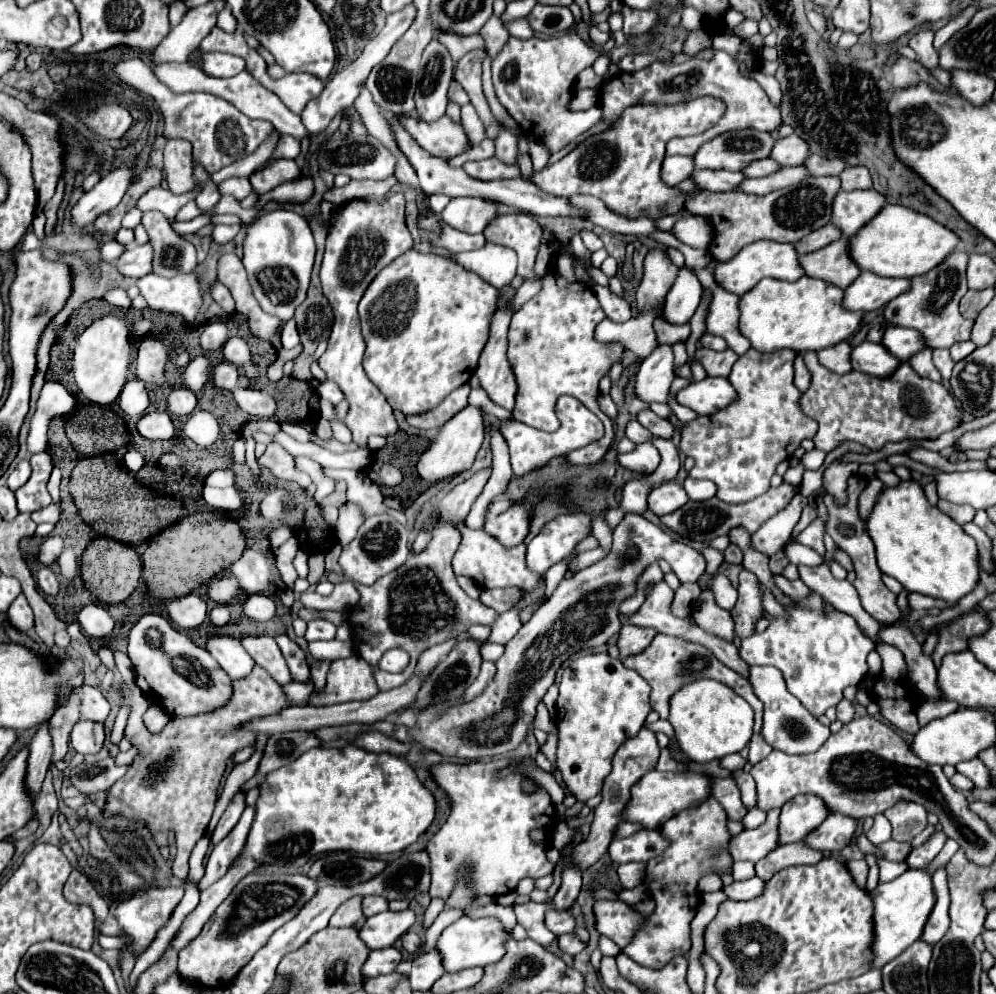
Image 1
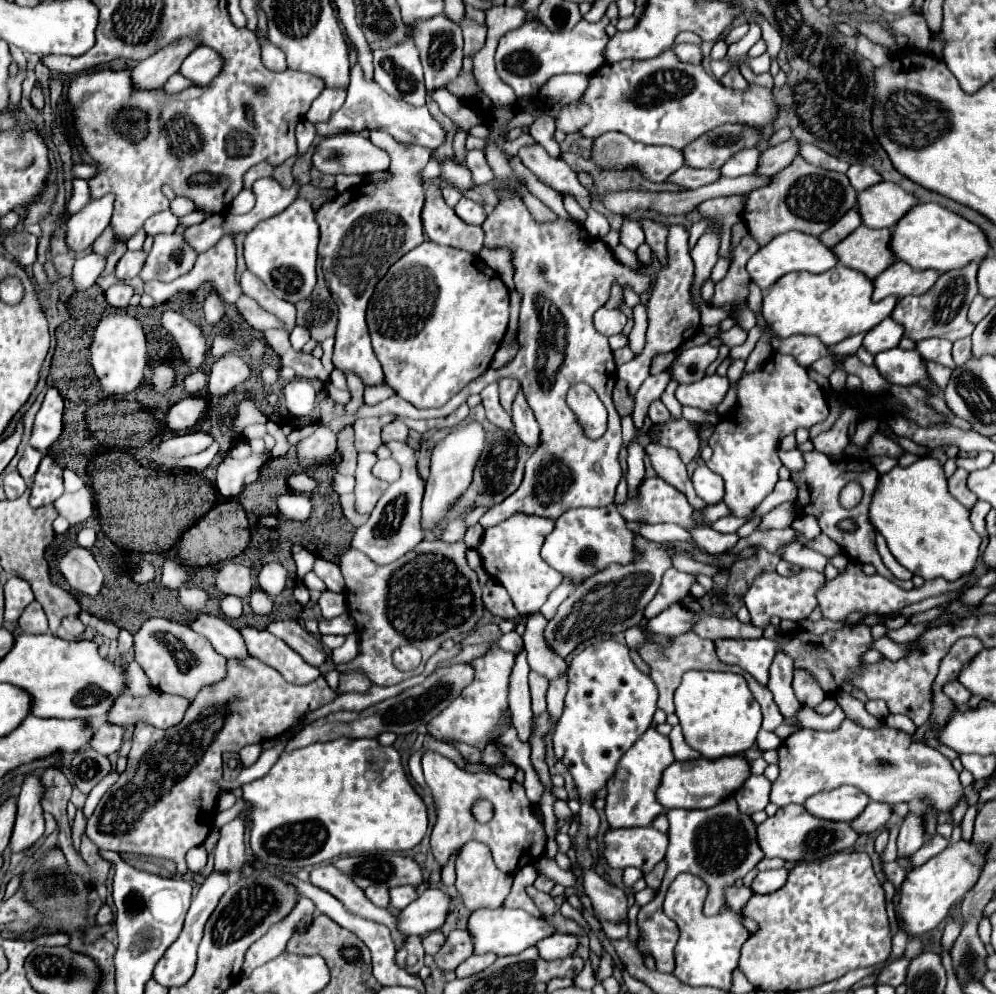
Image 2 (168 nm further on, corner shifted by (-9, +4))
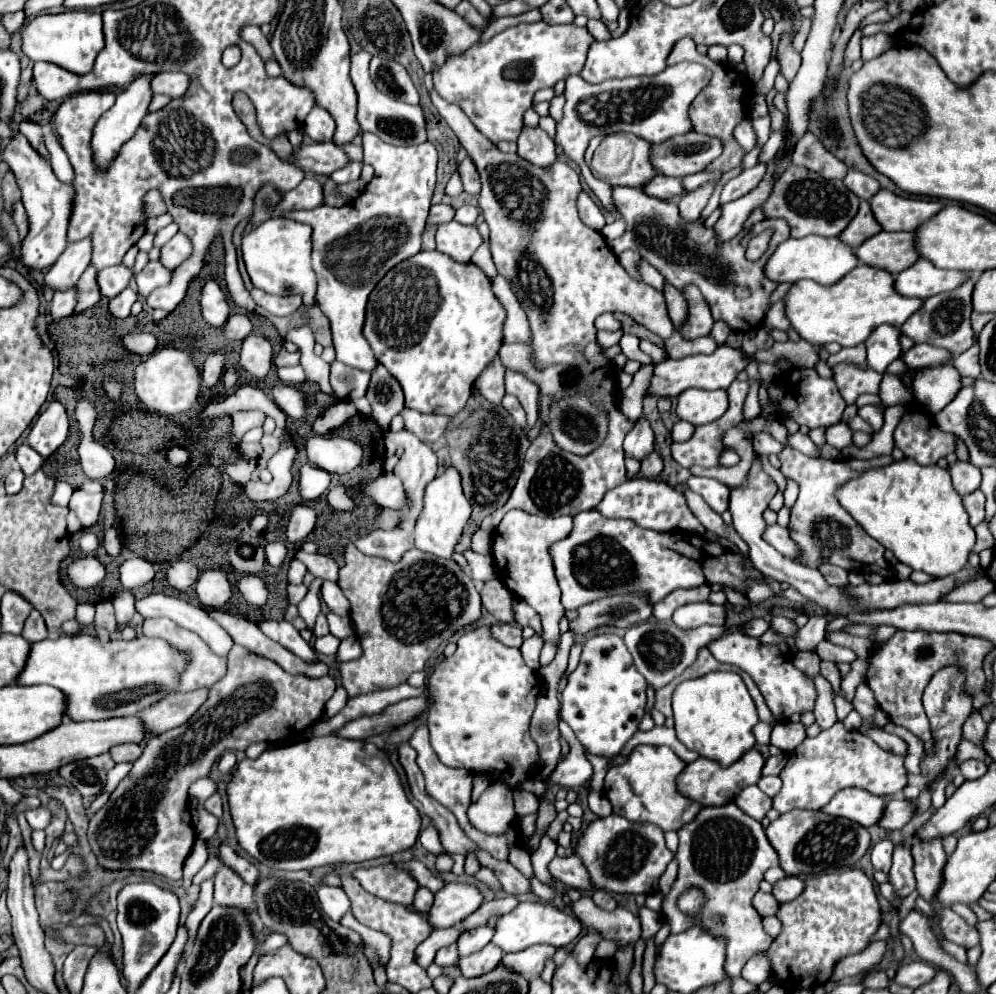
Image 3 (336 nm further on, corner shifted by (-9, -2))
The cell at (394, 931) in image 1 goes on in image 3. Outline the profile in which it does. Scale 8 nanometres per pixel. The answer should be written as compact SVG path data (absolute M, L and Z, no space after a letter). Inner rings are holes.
M446 884L436 892L428 920L434 924L434 928L456 926L468 914L472 914L482 904L482 900L482 892L472 884Z

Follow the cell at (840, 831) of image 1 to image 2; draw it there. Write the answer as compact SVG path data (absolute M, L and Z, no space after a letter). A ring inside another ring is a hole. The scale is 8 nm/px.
M870 802L870 804L864 808L864 812L850 822L850 826L852 826L858 834L870 834L870 832L882 828L884 822L886 822L890 816L892 816L892 810L890 810L888 804Z

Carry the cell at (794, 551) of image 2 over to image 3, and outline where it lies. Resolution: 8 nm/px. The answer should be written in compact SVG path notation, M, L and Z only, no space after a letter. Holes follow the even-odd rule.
M770 524L770 526L766 526L766 530L764 530L764 540L770 544L770 546L774 546L780 554L784 554L786 558L790 558L790 560L796 560L798 558L798 546L794 544L794 540L788 536L788 530L786 528L782 528L780 524Z

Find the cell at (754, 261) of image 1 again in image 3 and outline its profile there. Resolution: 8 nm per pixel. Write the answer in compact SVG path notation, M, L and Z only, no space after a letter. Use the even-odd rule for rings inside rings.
M804 236L804 238L788 238L782 242L776 252L770 256L766 264L766 276L774 282L790 282L810 278L818 284L832 286L840 278L844 278L852 268L858 266L858 258L854 250L838 238L824 238L824 236Z

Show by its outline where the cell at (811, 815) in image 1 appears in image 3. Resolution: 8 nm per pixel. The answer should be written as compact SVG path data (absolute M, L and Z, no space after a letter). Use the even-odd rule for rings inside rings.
M844 788L822 810L832 816L844 816L868 828L878 824L888 800L888 796L872 796L872 792L864 792L862 788Z

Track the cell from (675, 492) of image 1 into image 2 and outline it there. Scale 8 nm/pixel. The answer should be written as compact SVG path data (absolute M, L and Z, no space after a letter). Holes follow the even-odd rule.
M646 478L640 486L638 502L628 500L624 506L618 506L618 510L628 522L674 522L686 530L694 528L692 504L662 478Z

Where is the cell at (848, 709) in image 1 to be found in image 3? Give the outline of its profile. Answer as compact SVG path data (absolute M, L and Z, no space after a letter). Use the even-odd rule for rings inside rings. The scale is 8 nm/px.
M872 728L870 732L866 732L866 736L876 740L880 744L880 748L884 748L884 750L888 750L892 754L900 754L900 756L908 754L908 744L902 738L898 738L898 736L884 732L882 728Z

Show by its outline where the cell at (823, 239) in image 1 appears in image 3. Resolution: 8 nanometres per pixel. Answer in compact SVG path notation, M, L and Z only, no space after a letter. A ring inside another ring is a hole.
M860 202L860 210L856 214L856 218L848 224L848 228L840 234L840 240L844 240L844 244L850 244L852 248L858 248L864 240L872 238L874 234L878 234L882 230L882 226L878 224L878 220L872 214L870 202Z

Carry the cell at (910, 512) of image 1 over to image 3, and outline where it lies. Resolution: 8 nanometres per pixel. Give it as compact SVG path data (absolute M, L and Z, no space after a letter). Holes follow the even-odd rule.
M902 458L878 470L864 470L864 474L844 482L836 490L836 498L842 508L846 508L848 514L866 530L866 534L876 538L886 550L892 550L900 562L912 566L914 570L922 570L934 578L944 578L968 566L968 554L976 542L976 536L968 524L968 514L964 510L962 498L952 488L948 470L936 464L922 466L912 458Z

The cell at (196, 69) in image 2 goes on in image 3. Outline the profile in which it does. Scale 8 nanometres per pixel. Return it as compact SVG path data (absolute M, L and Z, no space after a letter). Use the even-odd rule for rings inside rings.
M182 72L156 74L152 78L152 94L166 94L170 98L180 98L188 90L188 76Z

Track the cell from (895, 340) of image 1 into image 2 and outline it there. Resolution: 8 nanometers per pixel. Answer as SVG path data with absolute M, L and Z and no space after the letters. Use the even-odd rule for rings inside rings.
M886 318L882 320L878 326L874 326L866 338L864 338L864 348L870 352L870 354L876 354L876 352L884 352L884 350L890 350L890 348L896 348L900 344L904 336L904 326L900 326L898 322L894 322L892 318Z

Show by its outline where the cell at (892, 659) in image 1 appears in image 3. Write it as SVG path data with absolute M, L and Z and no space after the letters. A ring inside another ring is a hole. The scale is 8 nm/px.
M826 639L822 640L822 642L817 645L815 652L822 660L832 661L836 664L851 664L857 659L857 655L852 650L843 646L836 646Z

